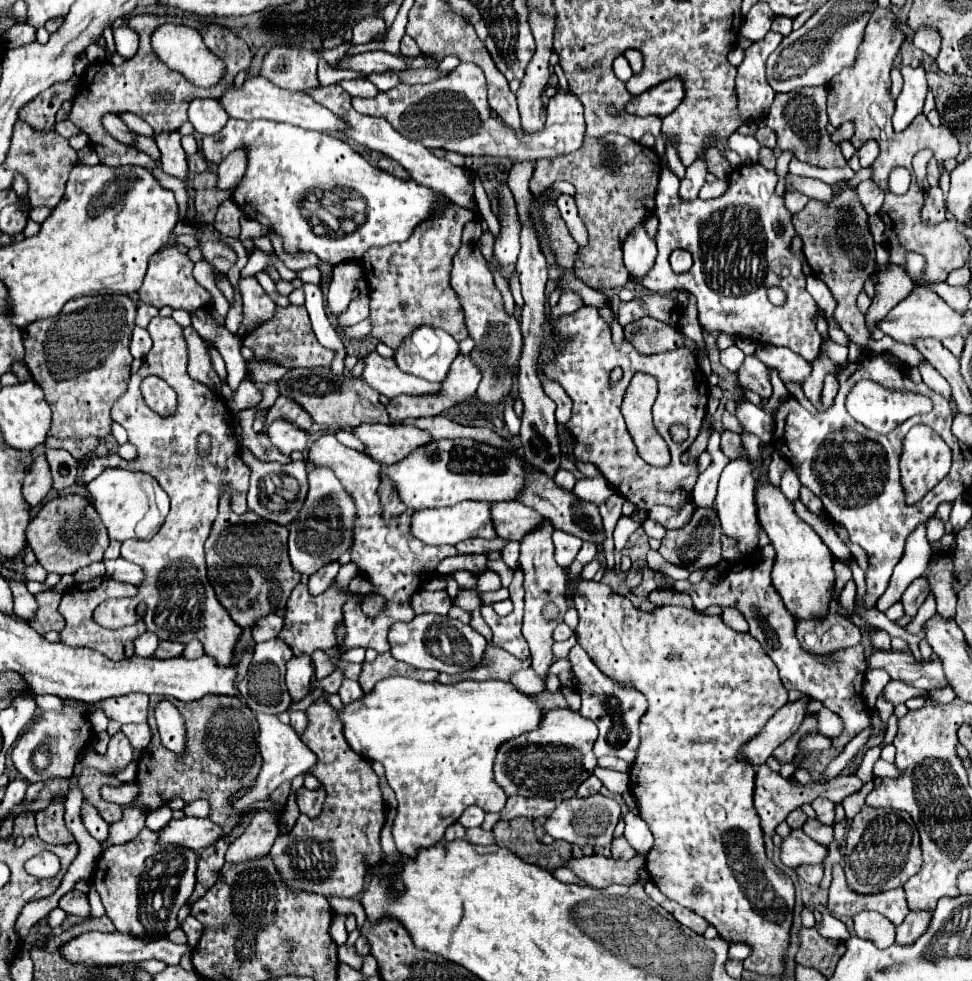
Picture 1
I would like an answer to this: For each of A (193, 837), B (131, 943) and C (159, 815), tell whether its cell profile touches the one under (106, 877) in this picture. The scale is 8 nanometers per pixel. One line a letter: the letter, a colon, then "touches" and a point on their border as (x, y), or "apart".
A: touches (176, 844)
B: touches (139, 936)
C: touches (151, 830)

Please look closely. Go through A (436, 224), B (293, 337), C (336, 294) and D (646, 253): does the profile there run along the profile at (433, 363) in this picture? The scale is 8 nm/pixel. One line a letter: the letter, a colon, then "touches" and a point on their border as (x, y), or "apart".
A: touches (429, 326)
B: apart
C: apart
D: apart

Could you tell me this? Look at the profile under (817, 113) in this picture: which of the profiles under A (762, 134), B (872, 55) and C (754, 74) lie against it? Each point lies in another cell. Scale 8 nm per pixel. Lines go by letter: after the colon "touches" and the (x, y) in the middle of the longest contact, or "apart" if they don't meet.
A: touches (774, 132)
B: touches (826, 106)
C: touches (770, 106)

